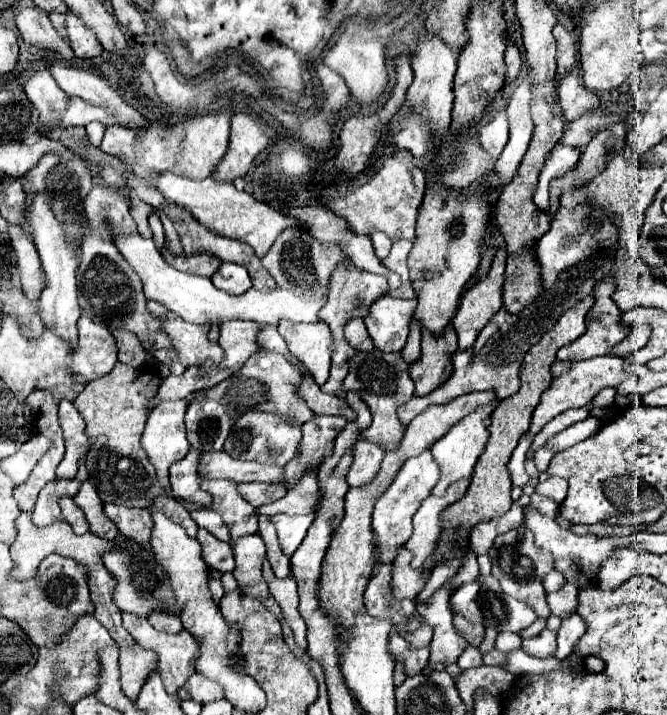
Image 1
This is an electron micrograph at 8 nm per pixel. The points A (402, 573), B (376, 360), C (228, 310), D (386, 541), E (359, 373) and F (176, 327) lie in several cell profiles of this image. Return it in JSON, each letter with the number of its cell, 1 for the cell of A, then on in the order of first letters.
{"A":1,"B":2,"C":3,"D":4,"E":2,"F":5}

